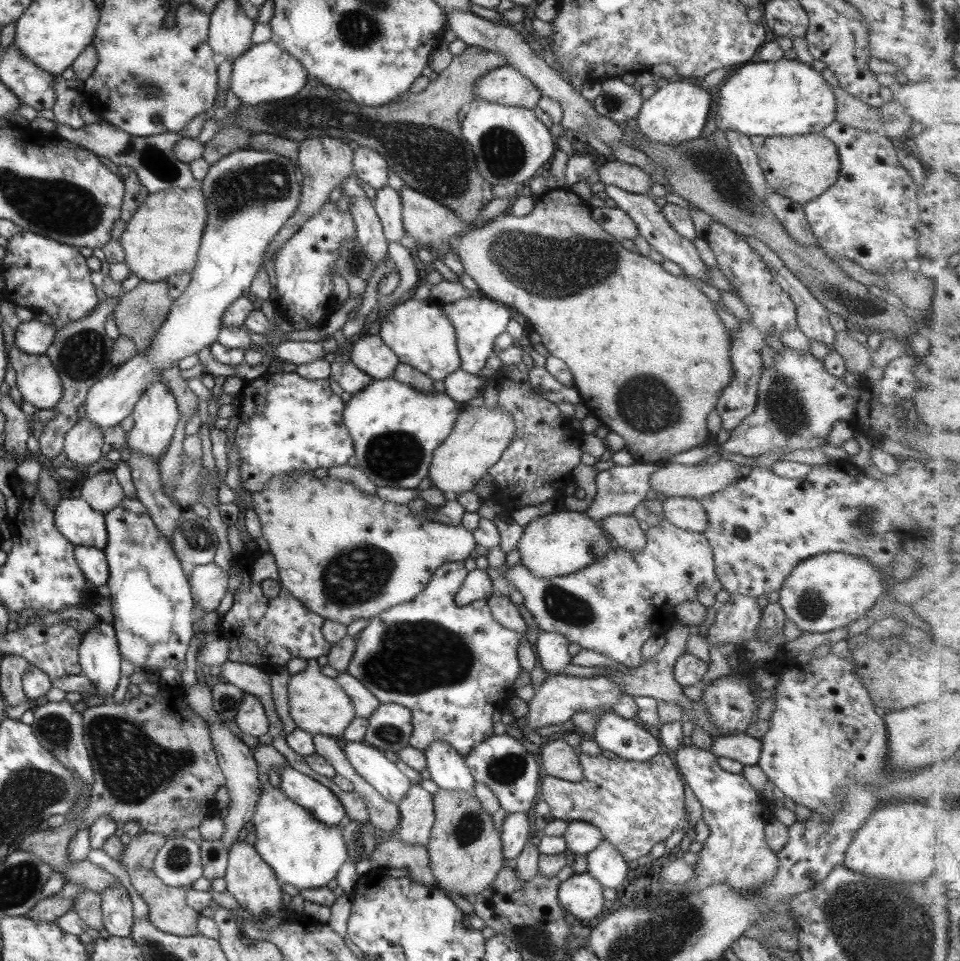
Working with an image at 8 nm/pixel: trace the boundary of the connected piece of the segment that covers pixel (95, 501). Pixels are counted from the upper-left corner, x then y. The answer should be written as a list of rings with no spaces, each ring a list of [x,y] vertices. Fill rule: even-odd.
[[[112,469],[101,470],[92,476],[83,476],[79,481],[77,495],[99,512],[107,512],[124,499]]]

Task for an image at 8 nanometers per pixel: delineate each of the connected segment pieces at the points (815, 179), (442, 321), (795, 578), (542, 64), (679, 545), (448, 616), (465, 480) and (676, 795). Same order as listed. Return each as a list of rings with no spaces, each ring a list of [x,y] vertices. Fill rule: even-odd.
[[[821,132],[800,136],[767,137],[756,156],[768,187],[799,205],[821,195],[838,178],[840,165],[837,148],[825,139]]]
[[[412,298],[395,305],[379,325],[378,335],[385,343],[385,346],[389,347],[397,355],[399,363],[407,364],[417,369],[417,371],[426,374],[432,381],[443,381],[447,375],[459,369],[460,360],[453,325],[449,324],[449,319],[441,311],[440,305],[429,299],[423,301]]]
[[[828,552],[818,554],[802,560],[785,576],[779,590],[779,600],[776,604],[781,606],[784,618],[791,621],[801,633],[810,636],[822,637],[827,632],[839,630],[859,618],[876,605],[879,596],[886,592],[886,582],[883,581],[881,571],[869,563],[865,557],[857,557],[844,552]]]
[[[445,11],[446,26],[454,33],[456,38],[461,39],[466,46],[480,46],[505,59],[505,64],[515,67],[521,75],[525,75],[531,81],[541,96],[547,96],[551,100],[556,100],[563,110],[563,117],[559,123],[565,130],[577,131],[578,137],[584,136],[588,130],[592,130],[605,146],[608,144],[621,144],[623,142],[623,132],[617,124],[604,117],[599,117],[592,108],[591,102],[583,99],[580,93],[573,89],[563,75],[549,61],[540,58],[527,45],[515,30],[509,26],[499,25],[493,21],[485,20],[471,14],[471,11]]]
[[[659,514],[659,525],[647,528],[645,546],[637,552],[627,552],[612,545],[607,548],[601,560],[593,560],[591,564],[572,572],[569,575],[551,577],[547,580],[537,577],[518,563],[507,567],[504,578],[513,595],[521,601],[525,609],[531,613],[533,623],[542,632],[561,634],[567,641],[575,642],[585,650],[592,650],[605,655],[627,669],[640,666],[641,646],[647,638],[664,635],[675,623],[673,610],[677,604],[699,599],[703,607],[718,605],[722,595],[722,585],[715,576],[712,550],[704,533],[681,530],[669,524]],[[697,588],[703,590],[699,596]]]
[[[464,560],[444,563],[435,569],[420,596],[369,619],[369,624],[356,635],[355,651],[345,671],[361,681],[380,703],[400,704],[409,709],[412,732],[407,744],[422,753],[429,744],[442,741],[464,757],[474,744],[490,738],[493,712],[502,711],[513,696],[513,681],[522,671],[516,649],[518,639],[526,634],[501,627],[491,617],[485,599],[470,605],[455,605],[455,594],[467,573]]]
[[[466,404],[457,412],[451,432],[445,440],[432,452],[428,477],[432,488],[446,494],[463,494],[473,489],[477,480],[488,472],[489,467],[497,462],[501,453],[513,439],[515,424],[507,412],[499,406],[480,406],[475,408]]]
[[[657,753],[645,762],[635,762],[625,760],[613,754],[578,755],[581,768],[583,768],[583,778],[577,782],[559,780],[557,777],[545,775],[541,778],[540,800],[546,802],[549,807],[548,817],[550,819],[579,821],[591,824],[603,834],[603,838],[627,863],[641,856],[646,856],[647,852],[657,844],[664,842],[675,828],[681,828],[683,832],[687,830],[687,814],[683,803],[683,782],[679,778],[679,771],[676,770],[671,758],[665,753]]]

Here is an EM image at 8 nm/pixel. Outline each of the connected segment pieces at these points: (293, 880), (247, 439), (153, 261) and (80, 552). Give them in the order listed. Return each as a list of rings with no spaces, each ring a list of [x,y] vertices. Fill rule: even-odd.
[[[270,783],[260,785],[259,799],[251,817],[255,831],[252,844],[279,883],[291,884],[297,891],[325,887],[333,880],[347,860],[345,841],[339,827],[319,823],[309,812],[289,801],[281,787]]]
[[[273,368],[255,379],[244,381],[243,389],[236,397],[235,403],[238,407],[237,416],[239,422],[234,432],[235,436],[233,442],[240,458],[239,480],[243,485],[244,490],[247,490],[250,493],[256,493],[257,491],[261,491],[261,489],[265,488],[265,481],[268,481],[271,476],[275,476],[279,473],[291,473],[293,471],[313,472],[315,468],[328,469],[329,467],[343,466],[346,464],[347,458],[353,454],[353,443],[351,443],[351,437],[349,437],[347,427],[343,425],[342,412],[344,404],[343,401],[339,399],[339,396],[335,396],[335,394],[331,393],[331,390],[328,387],[328,379],[305,380],[293,371],[285,372],[278,370],[277,368]]]
[[[199,184],[197,188],[188,190],[173,187],[148,194],[126,222],[118,241],[125,253],[123,262],[128,267],[129,274],[135,274],[140,281],[157,282],[178,272],[191,272],[196,262],[205,220],[207,209]]]
[[[74,546],[73,556],[85,580],[89,580],[94,588],[106,584],[108,573],[102,550],[89,546]]]

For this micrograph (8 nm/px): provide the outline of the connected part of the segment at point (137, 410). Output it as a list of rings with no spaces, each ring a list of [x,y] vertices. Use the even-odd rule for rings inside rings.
[[[159,380],[154,384],[149,384],[141,397],[137,399],[133,411],[130,414],[133,417],[134,423],[132,428],[126,432],[126,443],[129,449],[139,451],[141,455],[145,455],[159,462],[159,458],[164,455],[165,449],[171,443],[172,436],[179,421],[179,412],[175,398],[171,392],[165,387],[165,384]]]

